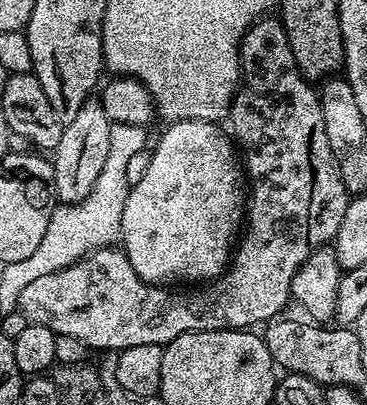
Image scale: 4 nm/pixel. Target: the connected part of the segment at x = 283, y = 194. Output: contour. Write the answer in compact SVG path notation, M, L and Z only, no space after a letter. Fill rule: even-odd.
M263 16L253 22L246 29L242 38L242 45L238 47L238 65L240 67L240 81L234 98L230 101L230 113L228 115L229 129L234 129L233 137L237 145L246 149L244 154L244 170L248 175L248 205L244 215L244 229L240 234L240 241L233 251L232 257L225 270L213 279L209 284L199 285L197 288L167 288L165 286L154 286L146 282L136 274L136 268L128 260L125 250L114 246L103 246L101 250L94 250L91 254L74 262L68 268L60 268L56 272L48 272L48 276L36 276L32 284L26 285L24 292L18 297L18 313L25 316L27 323L40 324L44 328L52 328L54 334L64 336L76 336L80 344L84 344L91 351L106 350L102 352L117 352L136 348L136 344L156 344L165 348L169 342L176 340L176 336L184 336L188 332L200 332L201 330L245 330L254 328L259 324L265 324L277 319L278 314L286 306L286 301L291 301L292 278L309 257L311 250L333 243L336 232L340 228L340 220L344 220L344 212L348 208L351 195L344 188L344 180L340 180L340 172L336 160L332 156L332 148L328 144L328 132L324 132L324 112L322 111L322 100L317 89L312 87L311 79L304 77L296 64L296 56L292 56L292 48L288 44L288 36L284 32L281 21L277 17Z

